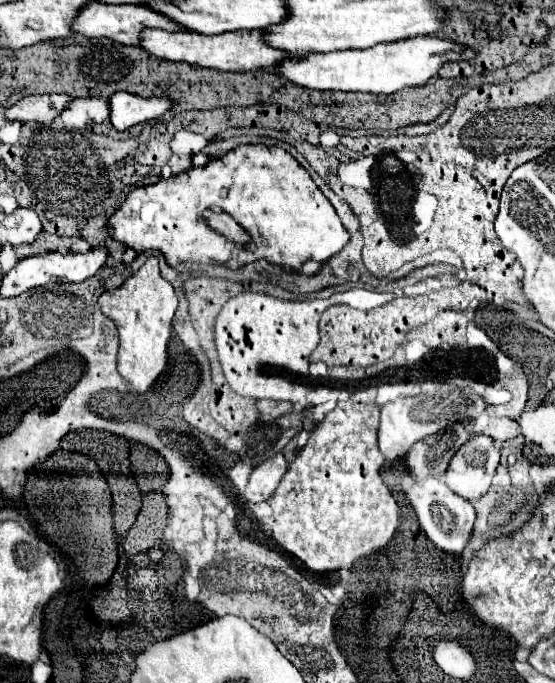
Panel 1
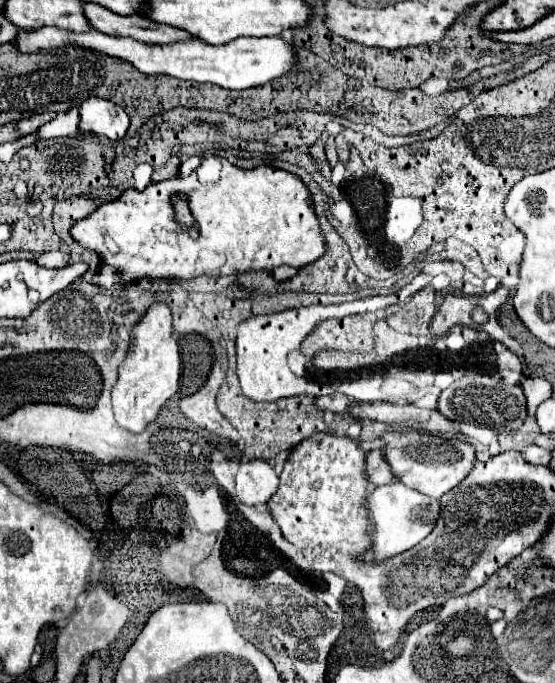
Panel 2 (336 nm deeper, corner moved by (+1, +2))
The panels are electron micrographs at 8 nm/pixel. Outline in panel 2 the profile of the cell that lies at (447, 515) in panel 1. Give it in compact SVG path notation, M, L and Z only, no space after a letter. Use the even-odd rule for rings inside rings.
M393 482L387 486L377 486L367 498L367 510L375 524L373 530L373 554L367 554L365 560L381 562L393 554L409 550L417 542L421 542L433 528L435 520L441 514L439 500L433 500L401 482Z

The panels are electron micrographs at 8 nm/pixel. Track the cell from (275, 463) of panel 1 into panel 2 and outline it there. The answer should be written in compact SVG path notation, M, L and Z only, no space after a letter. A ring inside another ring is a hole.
M249 460L237 472L237 498L243 504L267 504L279 488L279 476L267 460Z

